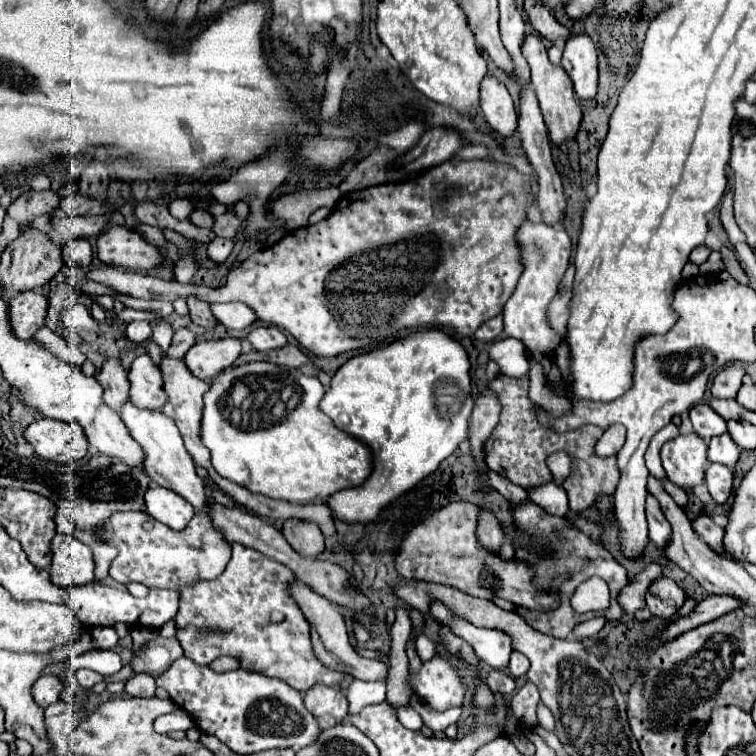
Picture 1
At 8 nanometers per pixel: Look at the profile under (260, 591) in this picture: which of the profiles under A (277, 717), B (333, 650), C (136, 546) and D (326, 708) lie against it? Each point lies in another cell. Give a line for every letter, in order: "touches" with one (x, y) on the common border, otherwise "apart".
A: touches (273, 677)
B: touches (309, 632)
C: touches (212, 578)
D: touches (321, 684)

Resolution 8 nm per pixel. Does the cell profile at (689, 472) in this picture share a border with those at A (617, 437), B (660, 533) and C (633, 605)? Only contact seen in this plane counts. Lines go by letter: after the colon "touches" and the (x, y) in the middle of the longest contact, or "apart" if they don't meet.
A: apart
B: apart
C: apart

